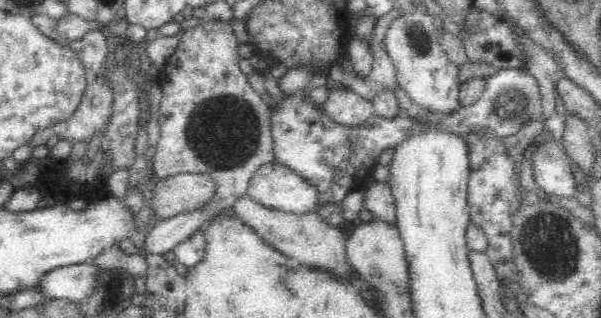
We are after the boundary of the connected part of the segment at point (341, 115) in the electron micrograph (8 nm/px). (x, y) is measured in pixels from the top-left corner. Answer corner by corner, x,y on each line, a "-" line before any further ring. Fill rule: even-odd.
350,88
330,90
324,107
330,117
336,119
336,122
344,123
344,125
363,123
373,114
373,101
358,95

